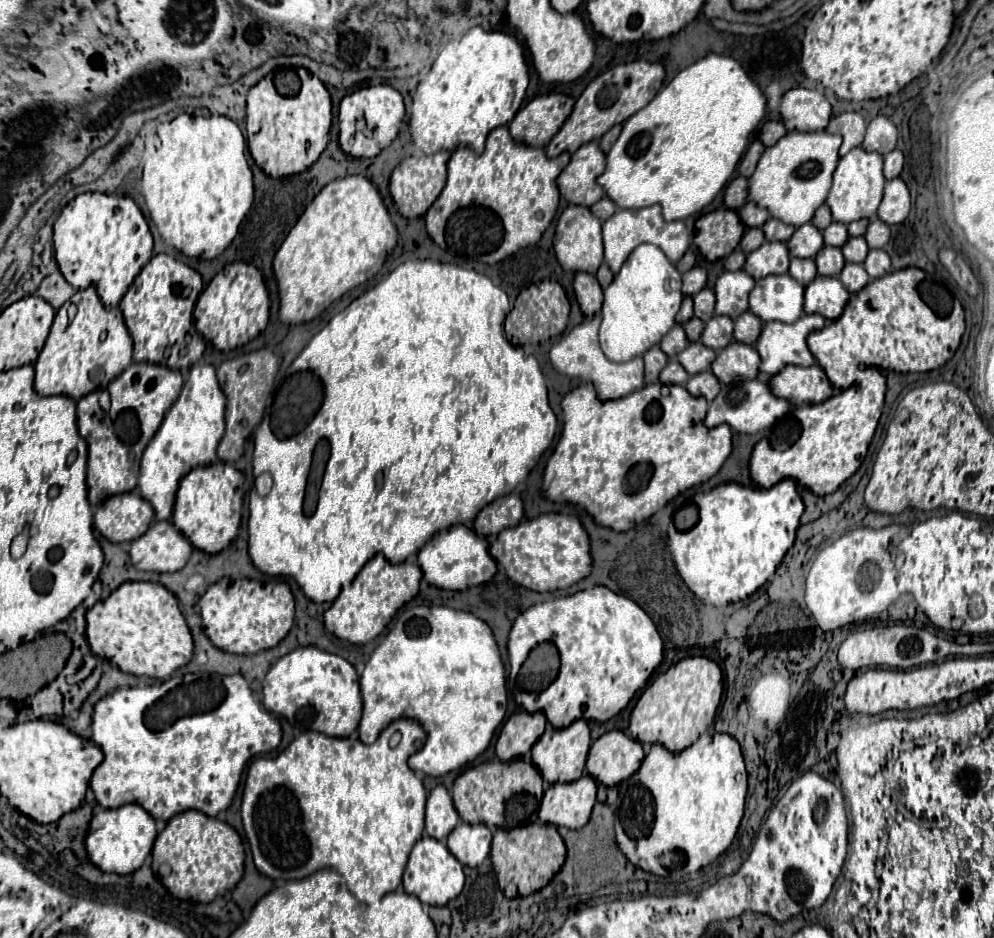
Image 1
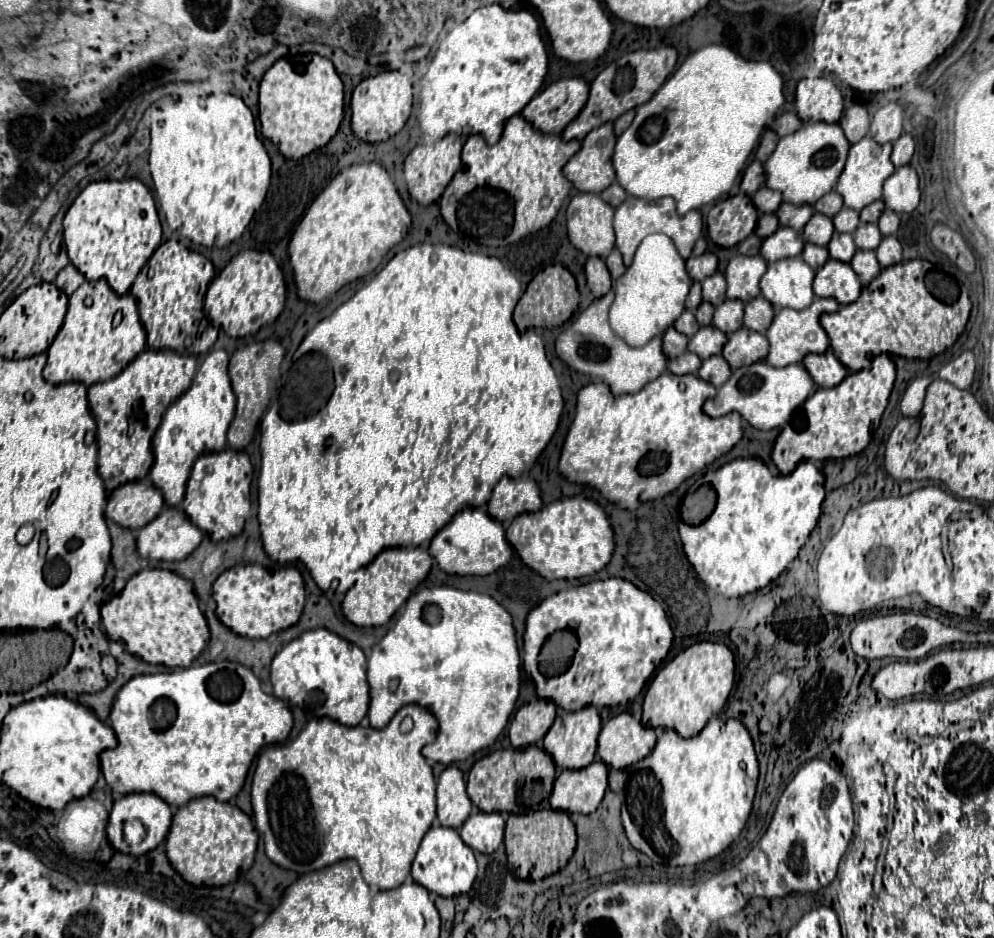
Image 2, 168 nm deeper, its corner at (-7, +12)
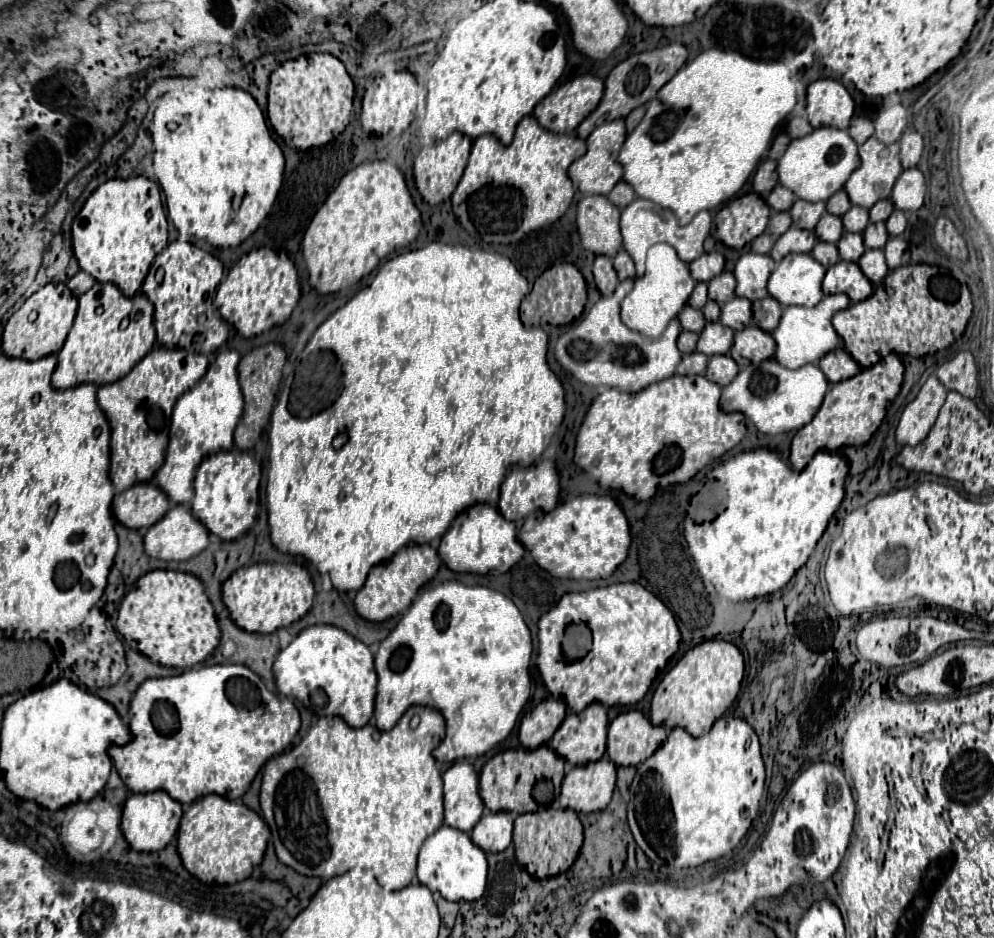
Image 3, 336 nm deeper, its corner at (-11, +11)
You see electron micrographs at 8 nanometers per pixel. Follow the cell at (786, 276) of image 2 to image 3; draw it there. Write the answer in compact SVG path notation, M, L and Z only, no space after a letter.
M790 253L768 279L768 293L780 305L814 307L822 299L822 279L826 269L810 253Z

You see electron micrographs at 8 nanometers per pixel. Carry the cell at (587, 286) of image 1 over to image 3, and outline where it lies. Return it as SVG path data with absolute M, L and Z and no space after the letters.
M604 255L596 257L596 261L594 261L594 279L596 279L598 291L602 295L612 295L614 293L614 289L618 285L618 279L616 279L616 271L612 267L610 257L604 257Z

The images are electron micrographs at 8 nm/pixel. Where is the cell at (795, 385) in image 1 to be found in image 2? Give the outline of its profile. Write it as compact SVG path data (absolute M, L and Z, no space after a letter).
M830 350L824 354L808 354L804 358L804 366L812 374L814 382L822 388L832 388L840 384L848 374L848 368Z

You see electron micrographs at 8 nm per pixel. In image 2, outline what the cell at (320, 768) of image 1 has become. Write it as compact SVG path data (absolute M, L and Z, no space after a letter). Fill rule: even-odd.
M408 704L402 710L398 710L396 716L390 720L390 724L382 730L362 728L362 726L352 726L350 728L350 726L344 726L344 724L324 716L324 718L308 722L304 726L304 730L298 734L296 740L286 742L282 746L270 746L270 748L262 750L262 754L258 758L258 764L256 764L254 780L252 780L252 808L254 808L254 824L256 824L256 830L262 832L262 836L264 836L264 848L266 848L268 858L274 864L278 864L282 868L288 868L296 874L308 874L308 872L332 866L340 860L354 858L358 862L358 866L362 868L362 876L368 882L368 886L372 888L372 892L398 888L406 880L406 876L410 874L410 866L412 866L412 860L416 856L416 850L418 850L424 834L428 832L432 822L436 820L436 780L432 776L432 768L426 764L426 758L420 752L428 742L436 740L436 732L438 732L438 720L432 716L432 712L428 712L422 706ZM406 716L412 716L414 728L408 734L402 734L398 726Z

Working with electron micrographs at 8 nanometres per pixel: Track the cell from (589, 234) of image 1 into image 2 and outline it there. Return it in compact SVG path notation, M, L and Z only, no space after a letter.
M576 194L566 212L572 246L588 256L606 258L614 248L614 208L598 194Z

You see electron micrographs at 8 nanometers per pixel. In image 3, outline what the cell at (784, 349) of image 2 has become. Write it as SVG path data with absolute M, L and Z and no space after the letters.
M838 293L838 295L824 297L816 307L810 307L810 309L784 307L780 325L772 331L772 337L776 341L774 359L788 369L798 369L800 365L806 365L806 363L818 363L822 355L830 353L840 343L840 337L832 327L832 315L840 309L846 309L848 305L850 305L850 299L844 297L844 293Z

